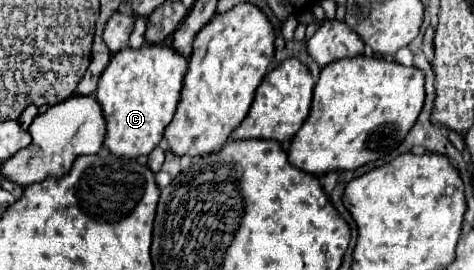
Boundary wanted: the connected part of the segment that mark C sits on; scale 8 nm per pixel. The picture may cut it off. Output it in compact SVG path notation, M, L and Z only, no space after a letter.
M144 45L140 49L124 47L112 55L96 91L96 99L100 101L108 123L104 145L110 153L122 157L150 155L150 151L160 143L164 127L176 113L186 71L188 59L166 45Z

